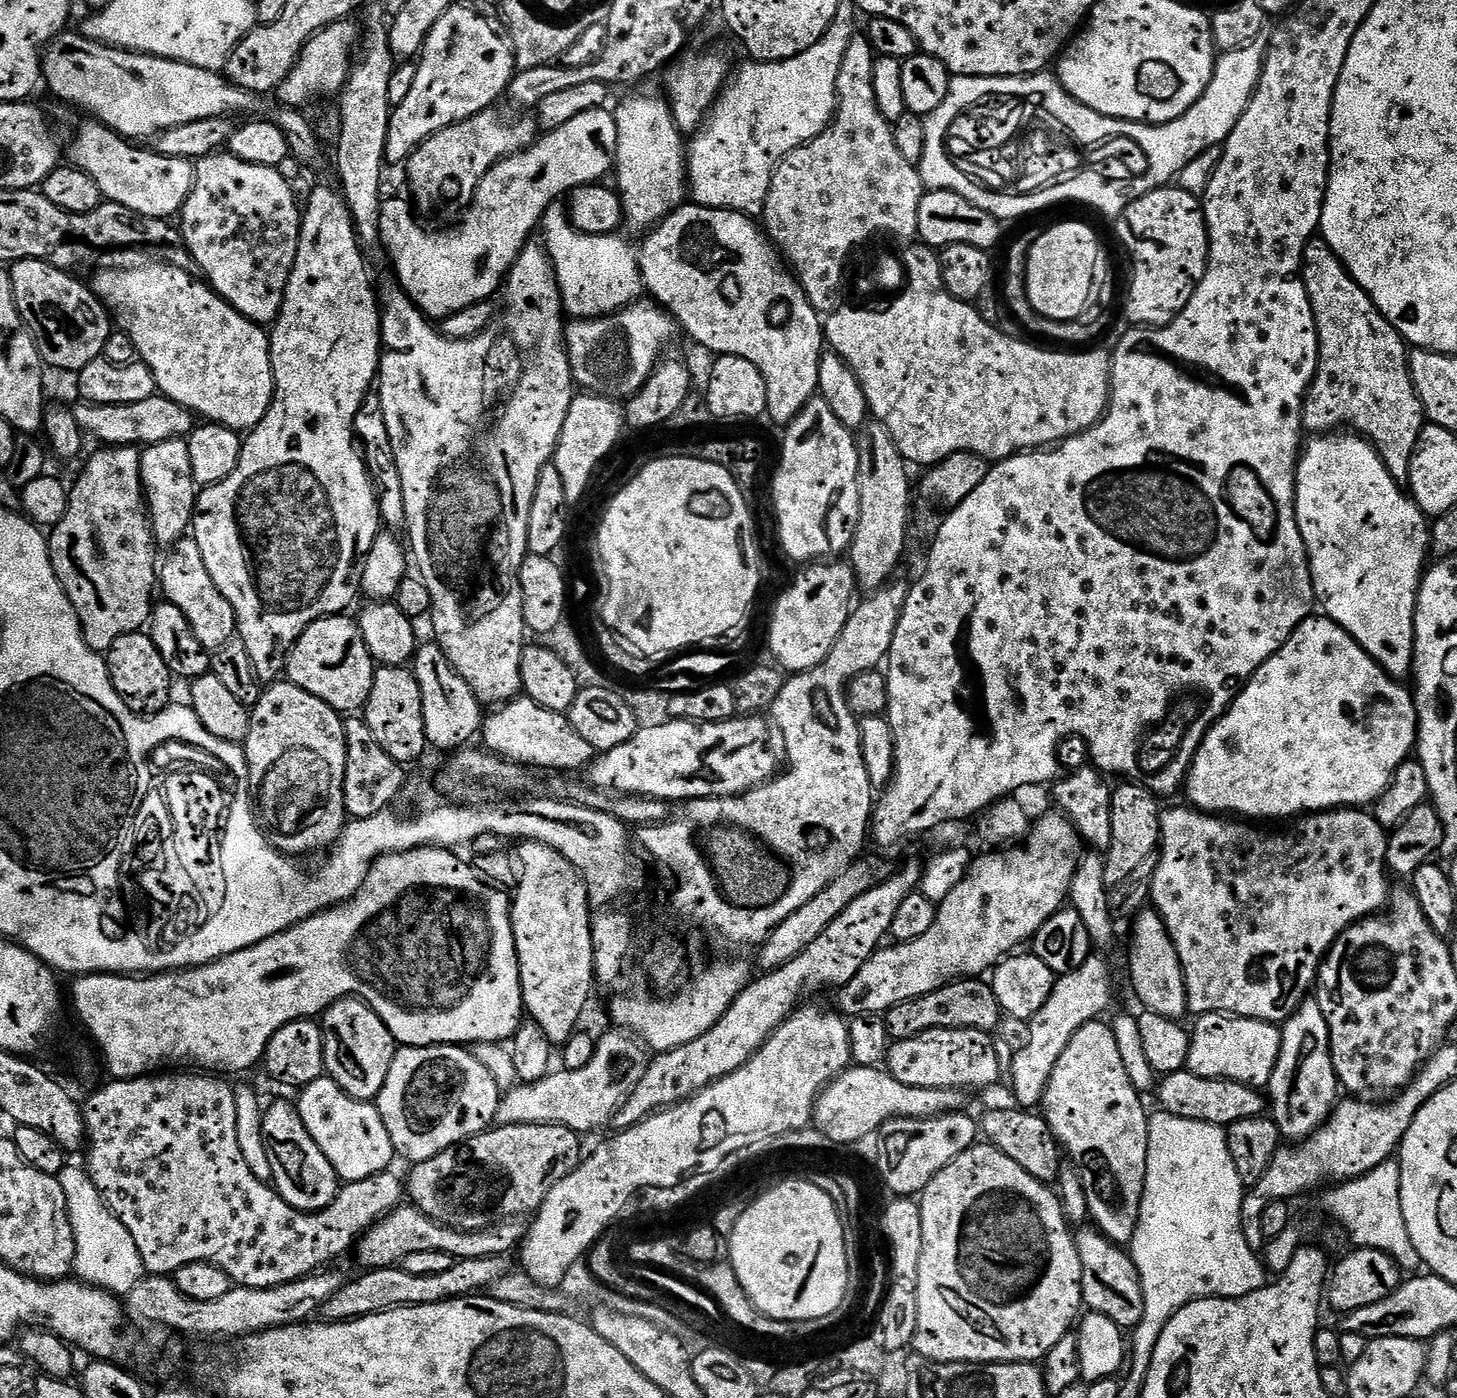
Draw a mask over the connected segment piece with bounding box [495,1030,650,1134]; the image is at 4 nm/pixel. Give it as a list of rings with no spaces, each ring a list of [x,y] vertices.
[[[623,1030],[611,1031],[597,1039],[594,1056],[582,1070],[553,1071],[533,1084],[520,1082],[507,1089],[500,1097],[495,1123],[557,1124],[577,1134],[609,1123],[642,1082],[650,1063],[649,1049],[637,1037]]]

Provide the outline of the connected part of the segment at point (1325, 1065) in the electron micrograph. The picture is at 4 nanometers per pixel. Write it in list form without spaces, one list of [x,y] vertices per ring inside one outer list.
[[[1315,1002],[1301,1004],[1299,1010],[1284,1021],[1280,1033],[1280,1057],[1266,1092],[1270,1097],[1271,1119],[1275,1120],[1285,1141],[1307,1140],[1332,1115],[1342,1089],[1332,1061],[1330,1030]]]

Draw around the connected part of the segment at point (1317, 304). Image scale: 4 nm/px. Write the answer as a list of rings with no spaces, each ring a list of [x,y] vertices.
[[[1322,238],[1309,240],[1304,248],[1302,275],[1320,339],[1320,361],[1316,367],[1316,377],[1309,384],[1308,394],[1304,398],[1303,431],[1308,434],[1331,434],[1343,428],[1351,430],[1376,445],[1382,462],[1393,478],[1407,481],[1412,455],[1426,417],[1422,402],[1412,386],[1412,375],[1408,369],[1410,352],[1404,337],[1374,306],[1372,299],[1364,293],[1362,286]]]

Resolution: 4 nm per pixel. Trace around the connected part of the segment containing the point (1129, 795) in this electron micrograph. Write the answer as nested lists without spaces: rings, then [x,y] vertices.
[[[1124,782],[1112,792],[1110,844],[1104,856],[1104,882],[1109,886],[1125,881],[1160,846],[1161,801],[1143,783]]]

